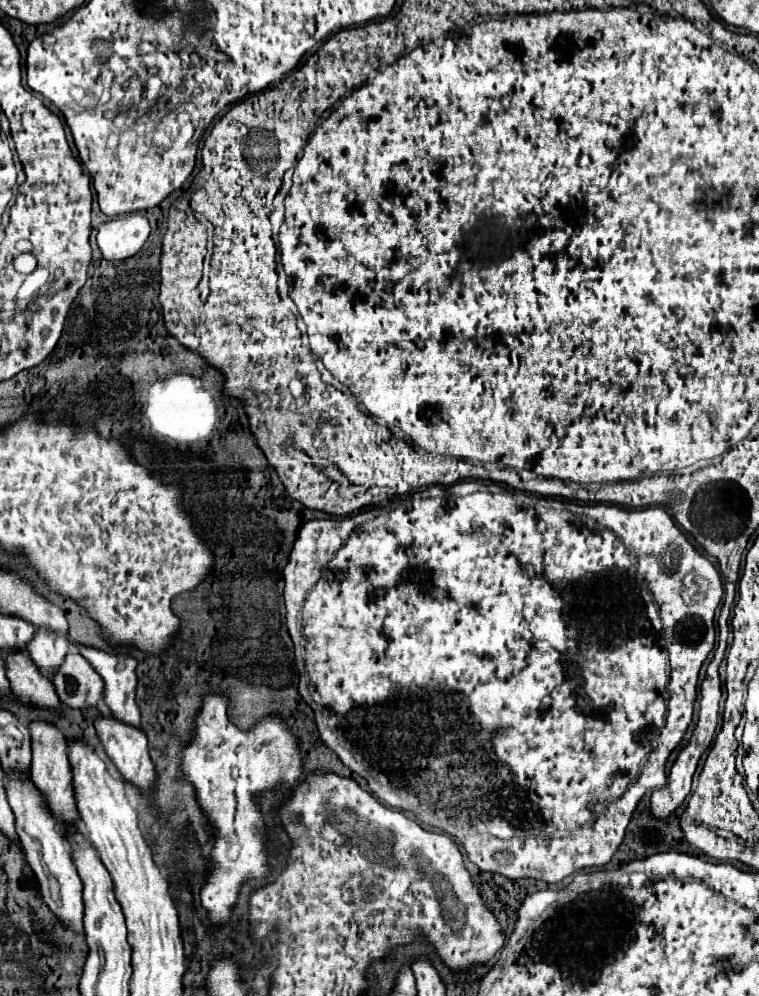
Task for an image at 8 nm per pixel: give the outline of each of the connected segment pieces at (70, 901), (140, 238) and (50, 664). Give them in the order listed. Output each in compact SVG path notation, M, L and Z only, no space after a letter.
M10 775L10 779L6 779L6 793L8 793L8 803L16 815L16 831L20 835L20 843L26 851L26 861L30 863L30 867L34 869L34 873L38 877L44 903L50 907L50 911L58 917L58 921L66 929L70 929L74 933L84 933L82 881L72 863L70 845L66 843L66 839L62 839L62 835L58 831L58 823L48 813L40 791L34 787L34 783L30 779L22 781L22 779L18 779L18 775Z
M122 215L100 225L98 247L106 261L122 261L136 255L148 235L150 223L144 215Z
M38 629L34 639L28 643L28 655L38 665L42 675L52 679L54 671L62 665L68 651L68 639L46 629Z

